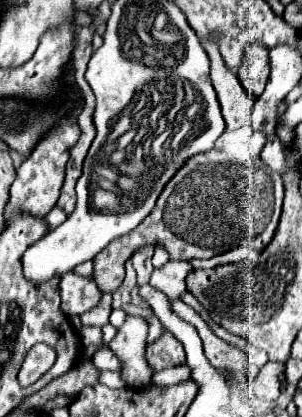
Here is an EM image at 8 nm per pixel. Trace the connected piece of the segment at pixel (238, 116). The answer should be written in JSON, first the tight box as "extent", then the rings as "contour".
{"extent":[203,41,255,131],"contour":[[[205,41],[203,49],[207,51],[211,59],[211,83],[213,83],[213,89],[217,91],[223,119],[227,123],[225,131],[235,131],[239,127],[251,125],[251,109],[253,109],[255,99],[243,91],[235,73],[227,69],[215,43]]]}

